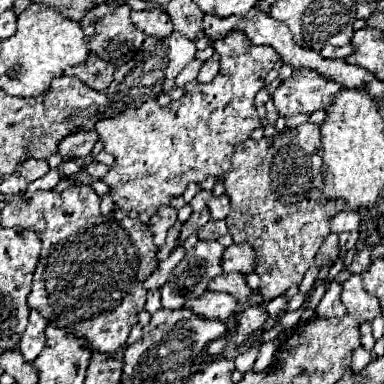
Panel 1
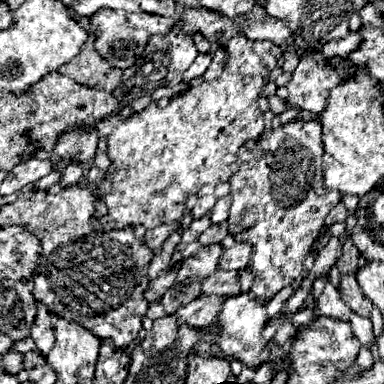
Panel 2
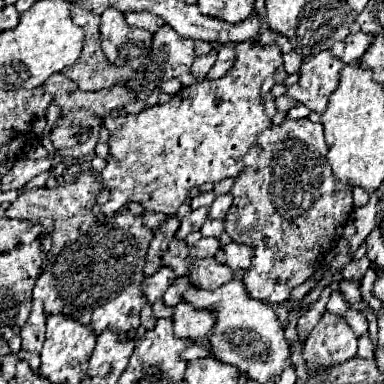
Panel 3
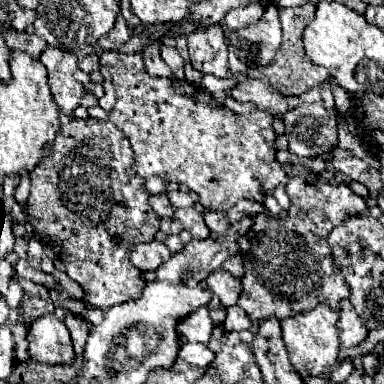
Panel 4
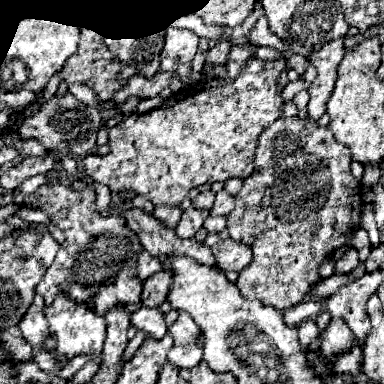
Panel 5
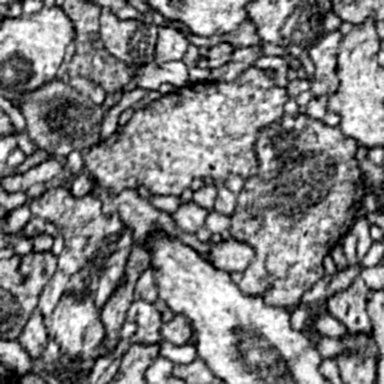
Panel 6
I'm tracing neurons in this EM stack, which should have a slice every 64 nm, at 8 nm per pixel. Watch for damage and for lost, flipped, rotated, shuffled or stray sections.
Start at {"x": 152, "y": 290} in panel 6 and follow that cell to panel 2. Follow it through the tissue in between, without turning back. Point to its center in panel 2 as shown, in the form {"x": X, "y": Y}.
{"x": 158, "y": 288}

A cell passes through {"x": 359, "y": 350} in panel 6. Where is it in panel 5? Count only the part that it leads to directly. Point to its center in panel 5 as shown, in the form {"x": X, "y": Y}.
{"x": 348, "y": 364}

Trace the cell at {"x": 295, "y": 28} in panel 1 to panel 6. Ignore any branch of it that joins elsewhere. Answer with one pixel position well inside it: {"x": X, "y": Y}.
{"x": 300, "y": 23}

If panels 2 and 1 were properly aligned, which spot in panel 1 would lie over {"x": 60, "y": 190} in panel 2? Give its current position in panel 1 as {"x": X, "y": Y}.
{"x": 62, "y": 186}

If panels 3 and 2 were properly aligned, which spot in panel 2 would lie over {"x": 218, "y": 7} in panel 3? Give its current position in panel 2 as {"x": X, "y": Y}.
{"x": 219, "y": 5}

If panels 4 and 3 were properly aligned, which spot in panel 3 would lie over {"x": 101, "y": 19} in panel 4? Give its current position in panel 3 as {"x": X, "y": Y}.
{"x": 282, "y": 19}

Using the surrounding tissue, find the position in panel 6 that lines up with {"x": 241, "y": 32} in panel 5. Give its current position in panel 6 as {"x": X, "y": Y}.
{"x": 231, "y": 41}

